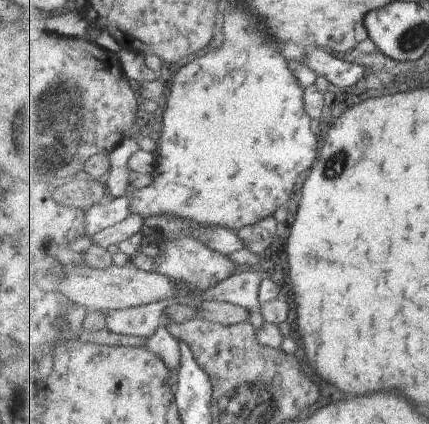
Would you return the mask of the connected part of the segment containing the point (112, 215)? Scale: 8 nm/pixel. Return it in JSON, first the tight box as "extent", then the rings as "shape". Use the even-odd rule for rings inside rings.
{"extent":[84,196,131,239],"shape":[[[129,196],[95,201],[84,216],[87,239],[121,224],[131,215]]]}

